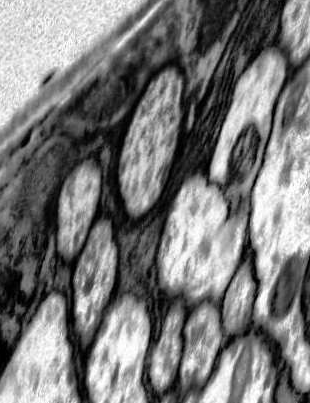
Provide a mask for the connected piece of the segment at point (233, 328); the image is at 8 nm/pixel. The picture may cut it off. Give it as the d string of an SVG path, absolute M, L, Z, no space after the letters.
M245 258L239 270L235 272L223 298L225 342L247 332L251 324L251 308L253 308L255 290L257 290L257 280L253 274L253 264L249 258Z

